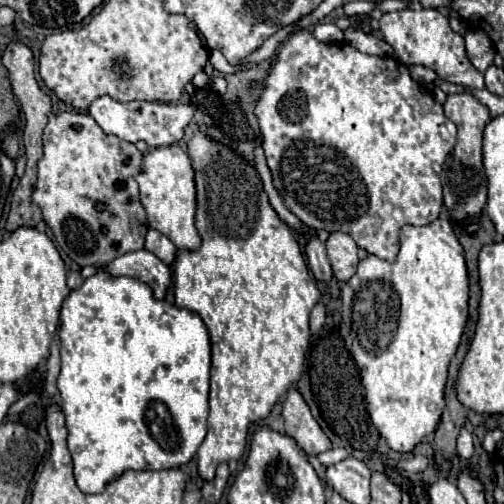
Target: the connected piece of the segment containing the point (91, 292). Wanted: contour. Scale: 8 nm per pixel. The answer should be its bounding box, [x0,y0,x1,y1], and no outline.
[56,269,210,495]

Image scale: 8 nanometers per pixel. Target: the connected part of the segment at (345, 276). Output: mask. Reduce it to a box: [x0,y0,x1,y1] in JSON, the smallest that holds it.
[326,233,358,281]

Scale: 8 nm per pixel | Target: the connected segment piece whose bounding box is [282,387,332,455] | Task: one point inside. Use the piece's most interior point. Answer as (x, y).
(300, 425)

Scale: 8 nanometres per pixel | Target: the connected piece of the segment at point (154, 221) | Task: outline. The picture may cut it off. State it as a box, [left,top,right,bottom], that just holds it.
[136,143,202,251]

